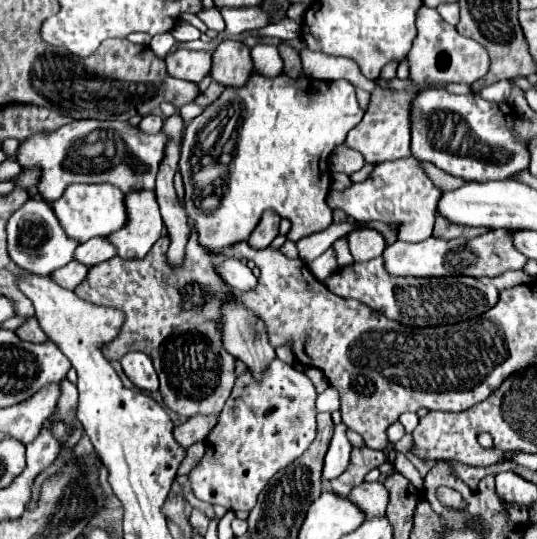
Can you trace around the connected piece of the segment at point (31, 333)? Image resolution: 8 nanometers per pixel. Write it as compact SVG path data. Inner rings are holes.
M30 318L30 320L26 320L22 326L18 326L18 328L16 328L16 336L18 336L20 340L28 340L28 342L36 342L36 344L48 340L48 336L46 336L46 334L42 332L42 328L38 326L38 320L36 320L36 318Z

